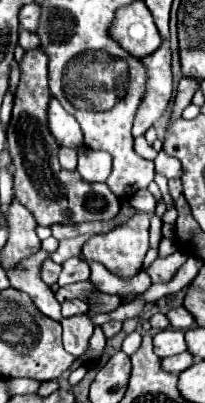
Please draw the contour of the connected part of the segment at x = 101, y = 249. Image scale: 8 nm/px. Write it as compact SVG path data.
M136 210L136 216L132 216L126 224L110 230L110 232L104 232L104 234L96 234L92 236L84 248L82 248L82 256L86 260L92 260L92 262L100 262L102 266L106 266L112 274L120 276L120 278L132 278L140 272L142 268L142 260L148 252L148 228L150 228L150 218L152 214L150 212L142 212L142 210Z

